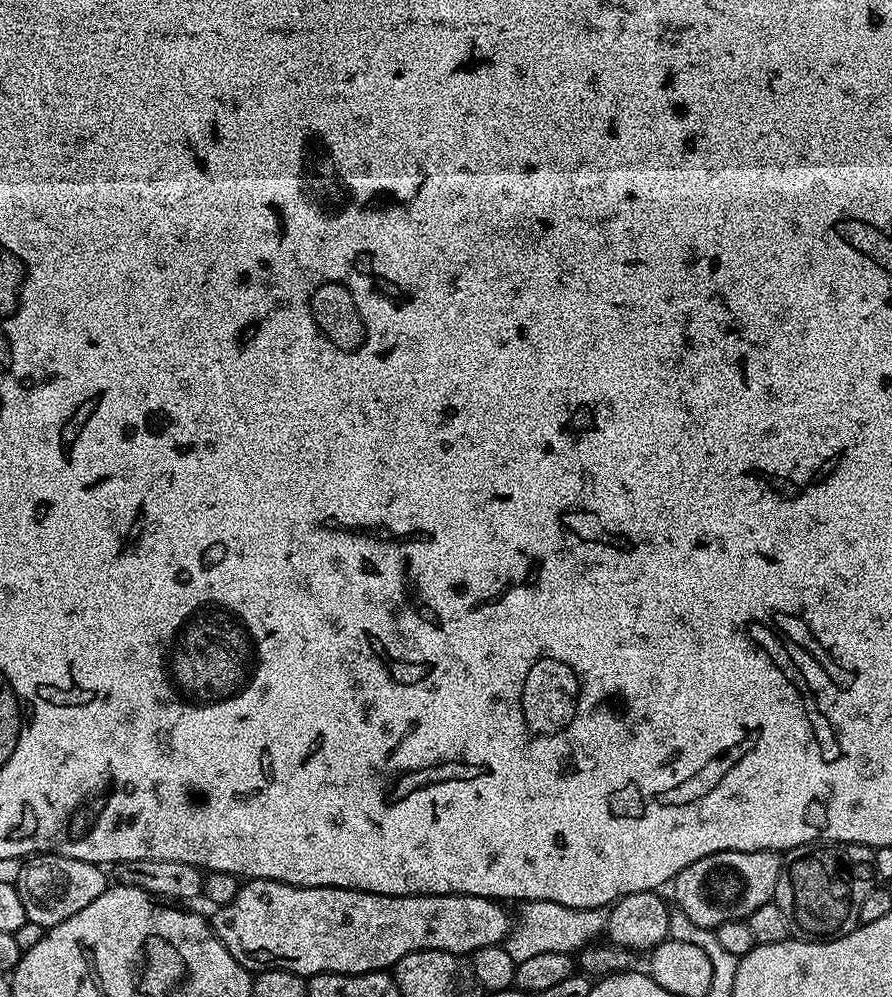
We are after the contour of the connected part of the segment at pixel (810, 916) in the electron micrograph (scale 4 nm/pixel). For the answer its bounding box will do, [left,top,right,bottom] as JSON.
[774,844,875,940]

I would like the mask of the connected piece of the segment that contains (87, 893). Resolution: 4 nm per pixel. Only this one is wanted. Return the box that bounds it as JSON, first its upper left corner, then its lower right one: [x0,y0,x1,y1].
[15,852,110,930]

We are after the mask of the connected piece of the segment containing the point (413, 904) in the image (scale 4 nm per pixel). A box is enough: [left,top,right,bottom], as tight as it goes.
[210,880,513,977]

